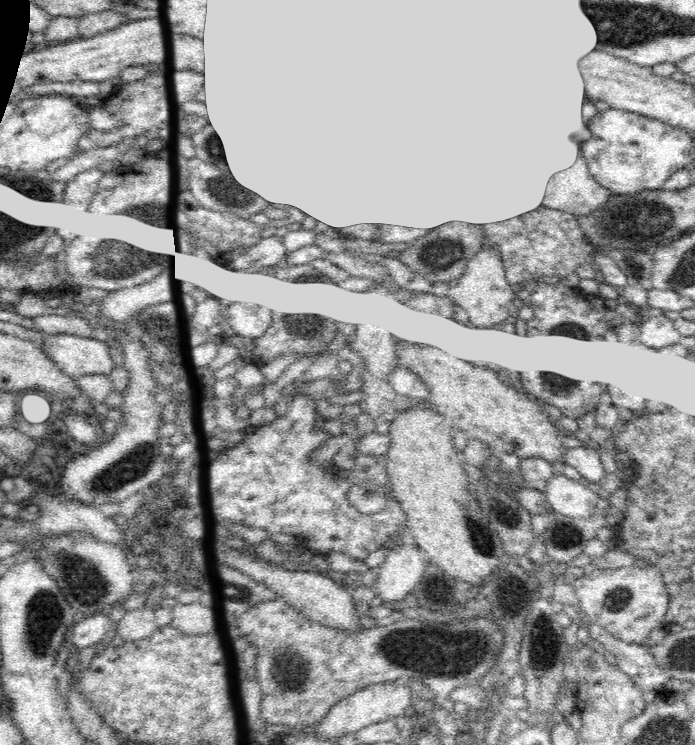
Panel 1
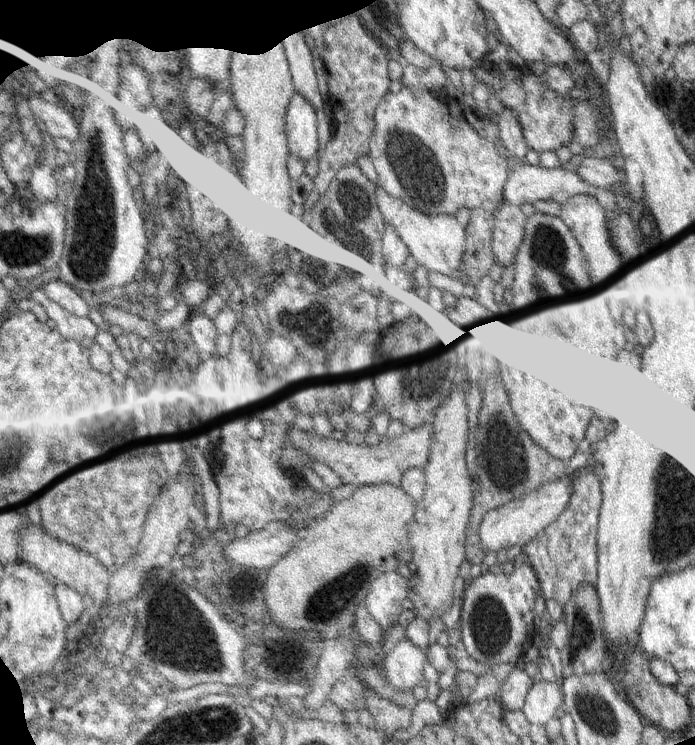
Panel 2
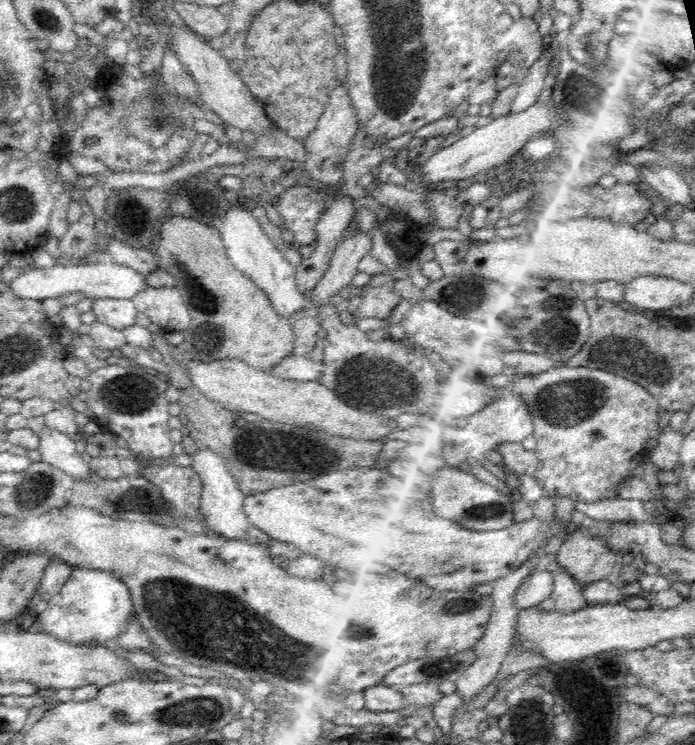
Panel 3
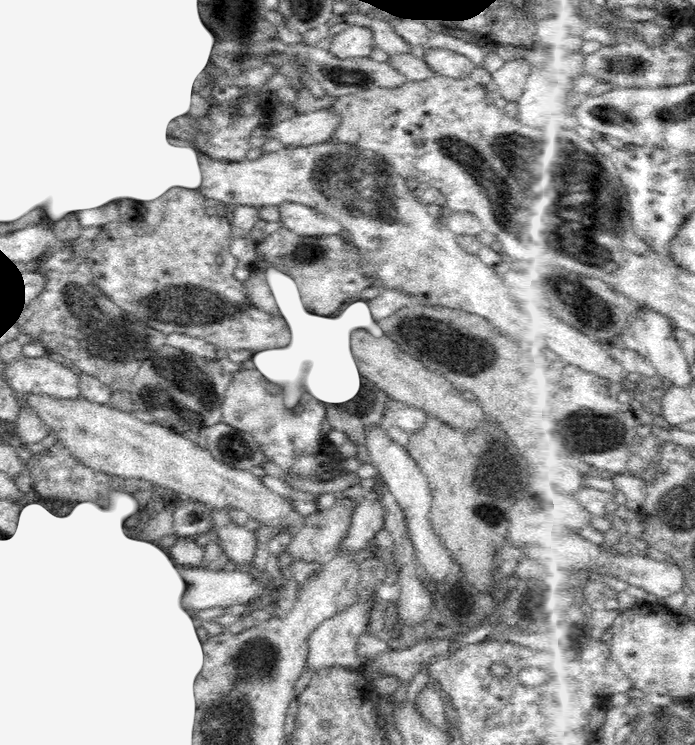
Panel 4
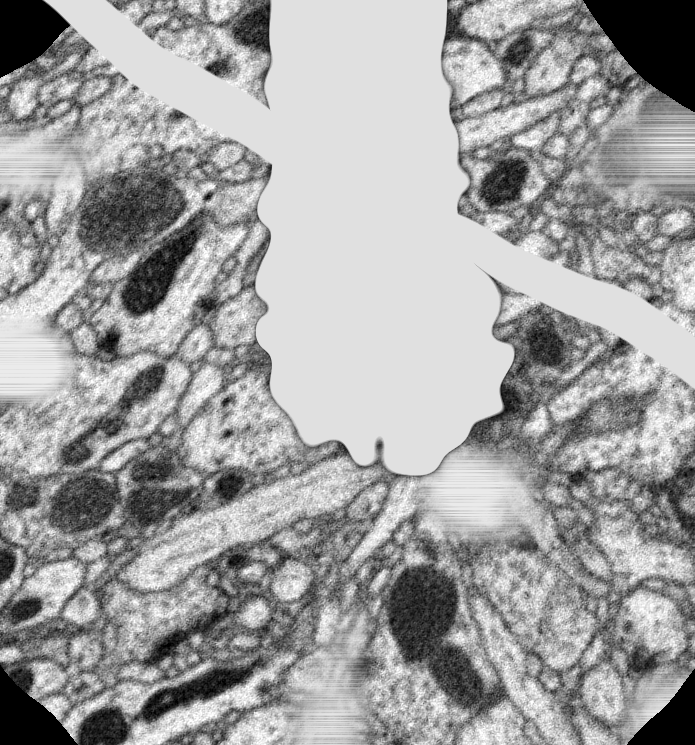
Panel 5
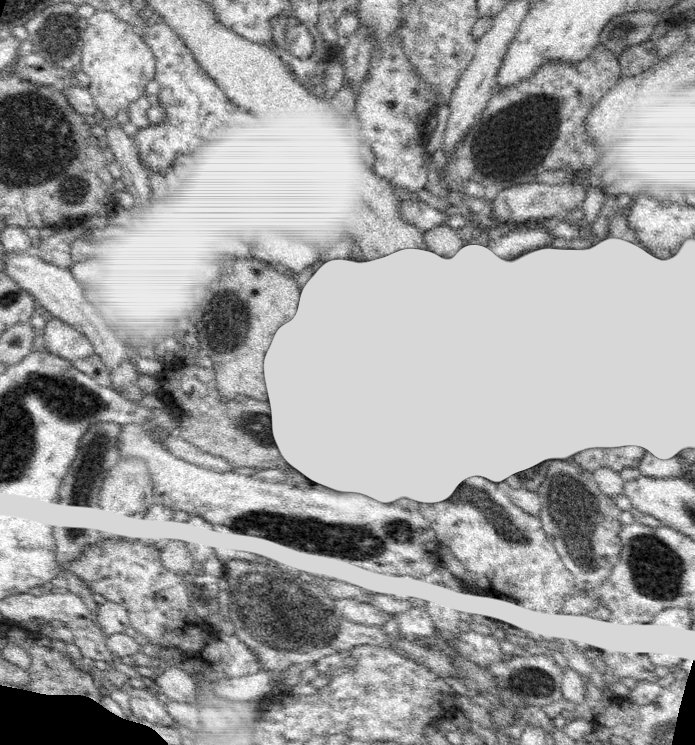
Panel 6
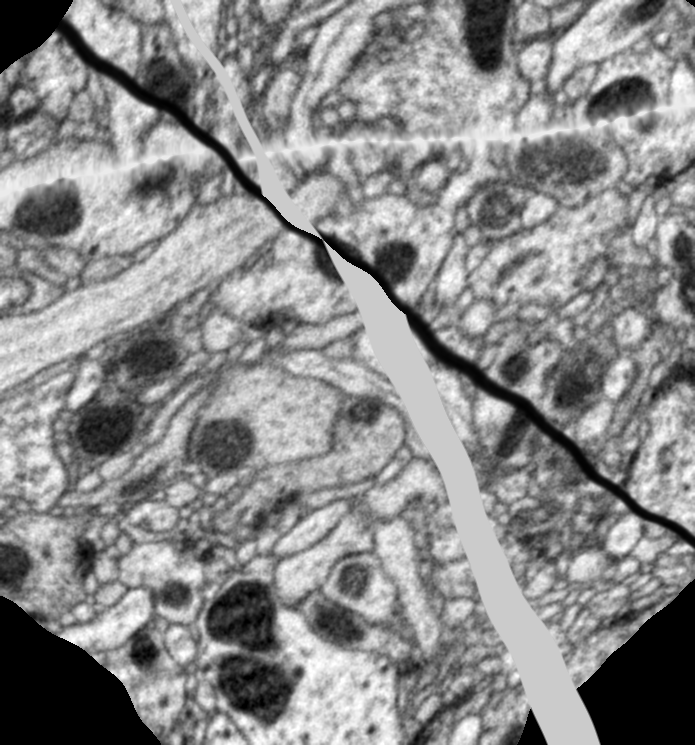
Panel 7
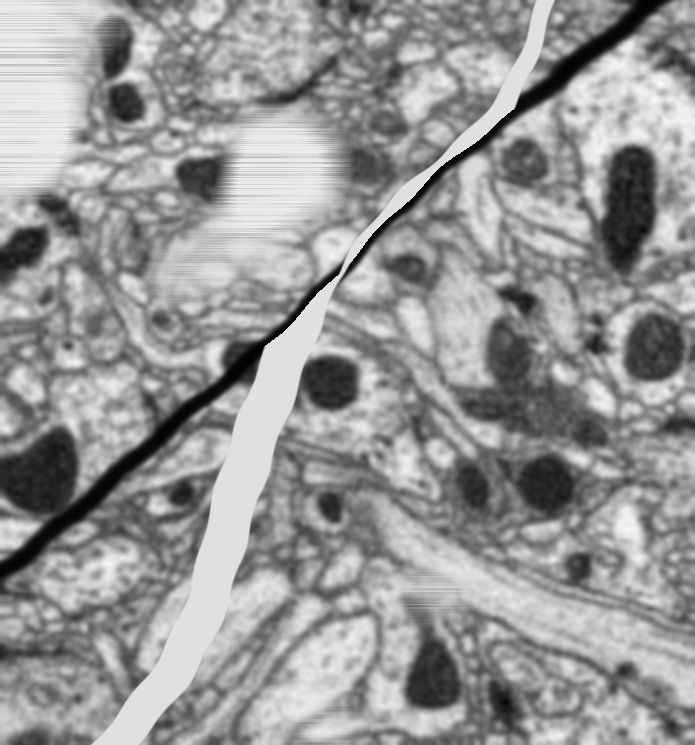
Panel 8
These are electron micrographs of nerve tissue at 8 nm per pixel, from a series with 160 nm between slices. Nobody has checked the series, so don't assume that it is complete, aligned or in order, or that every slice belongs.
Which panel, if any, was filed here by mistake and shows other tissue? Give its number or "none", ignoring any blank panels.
none

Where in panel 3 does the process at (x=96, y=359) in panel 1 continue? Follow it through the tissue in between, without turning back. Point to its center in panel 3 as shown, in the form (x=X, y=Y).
(x=654, y=293)

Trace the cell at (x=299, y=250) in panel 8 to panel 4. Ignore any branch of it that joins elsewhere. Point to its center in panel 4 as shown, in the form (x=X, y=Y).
(x=375, y=356)

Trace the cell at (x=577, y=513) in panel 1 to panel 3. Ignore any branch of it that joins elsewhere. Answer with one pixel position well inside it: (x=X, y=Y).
(x=116, y=313)

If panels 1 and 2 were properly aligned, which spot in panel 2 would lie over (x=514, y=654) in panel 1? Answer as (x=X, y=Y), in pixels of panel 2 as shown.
(x=200, y=683)

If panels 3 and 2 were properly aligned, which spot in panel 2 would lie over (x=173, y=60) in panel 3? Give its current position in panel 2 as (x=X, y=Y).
(x=125, y=638)

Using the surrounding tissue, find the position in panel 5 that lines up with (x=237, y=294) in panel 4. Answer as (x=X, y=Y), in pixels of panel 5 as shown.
(x=124, y=379)

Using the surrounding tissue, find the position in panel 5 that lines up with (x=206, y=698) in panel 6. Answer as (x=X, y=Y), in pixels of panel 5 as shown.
(x=91, y=108)

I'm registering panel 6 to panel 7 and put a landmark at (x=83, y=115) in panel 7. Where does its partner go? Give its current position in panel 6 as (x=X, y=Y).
(x=465, y=40)

